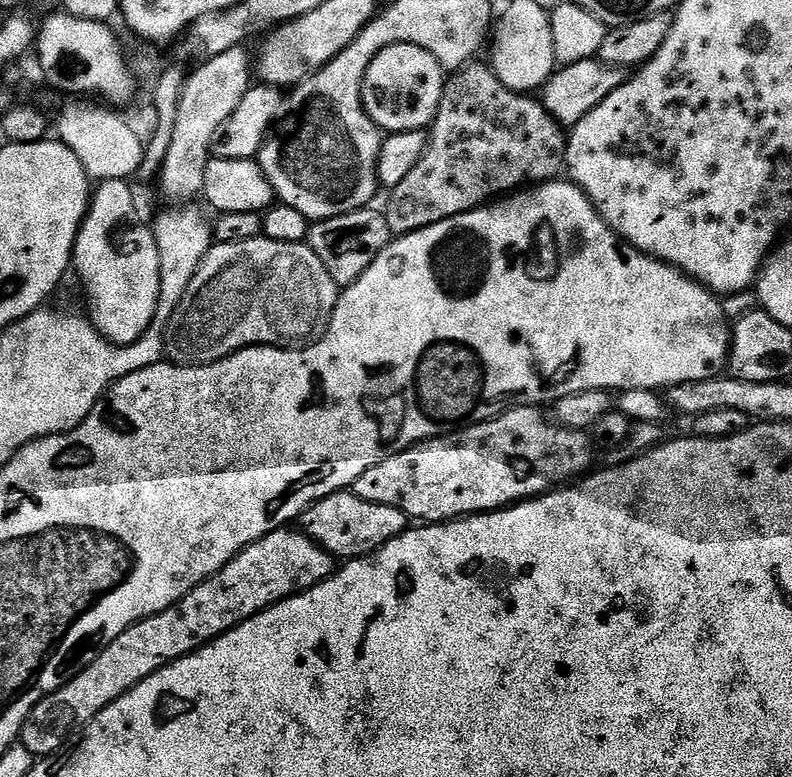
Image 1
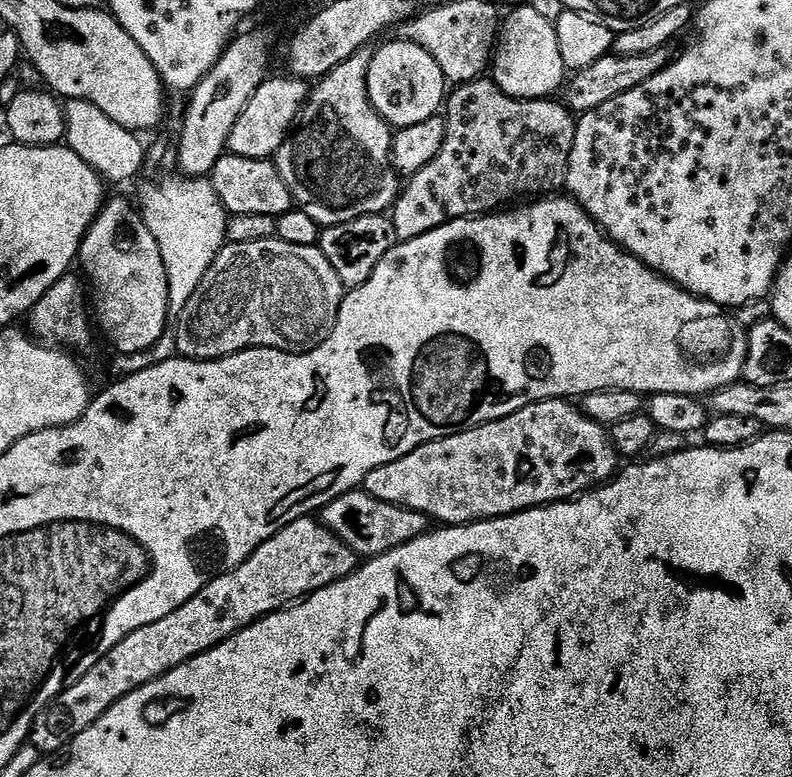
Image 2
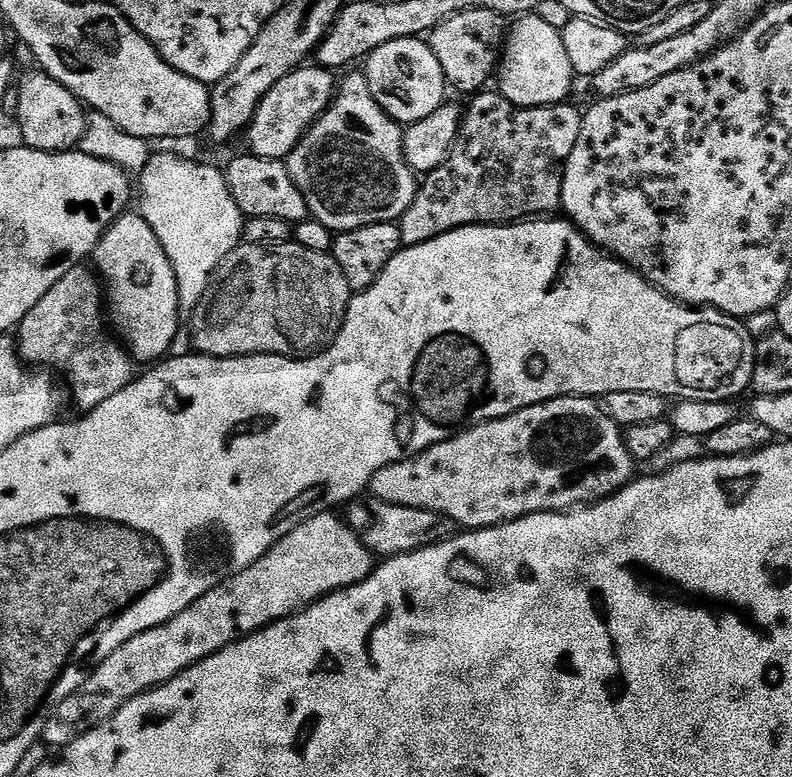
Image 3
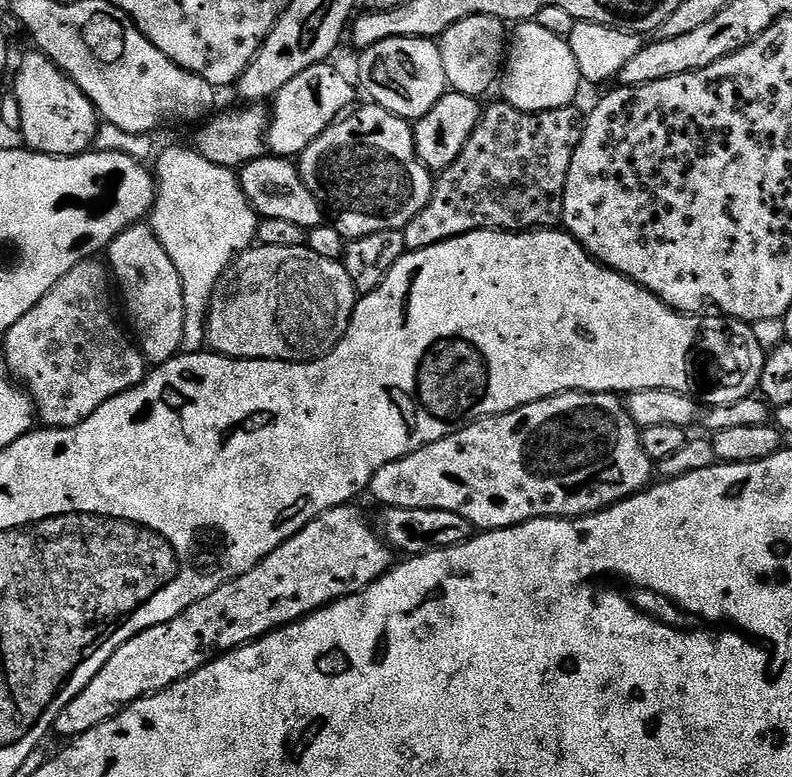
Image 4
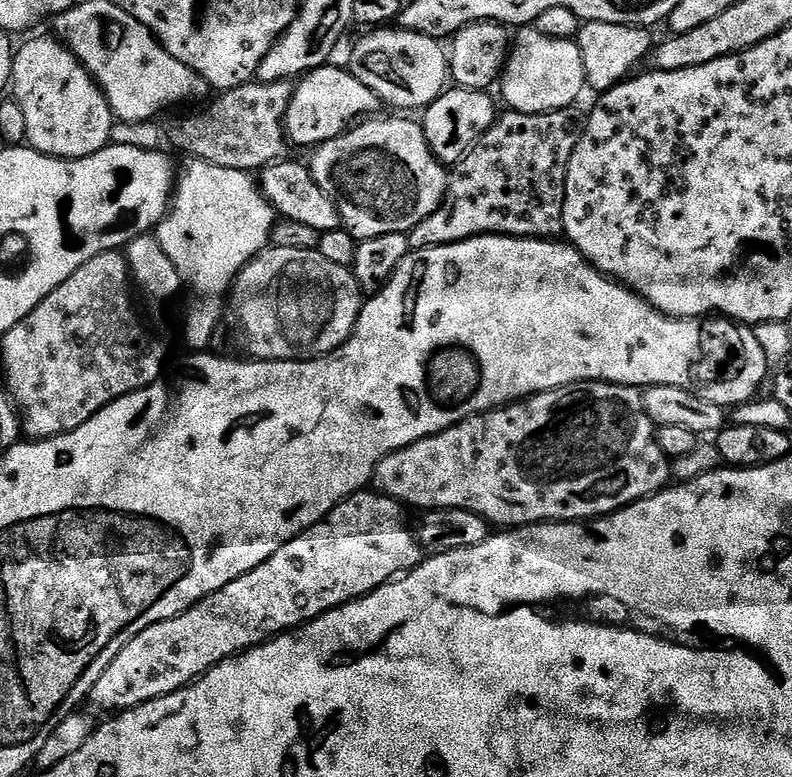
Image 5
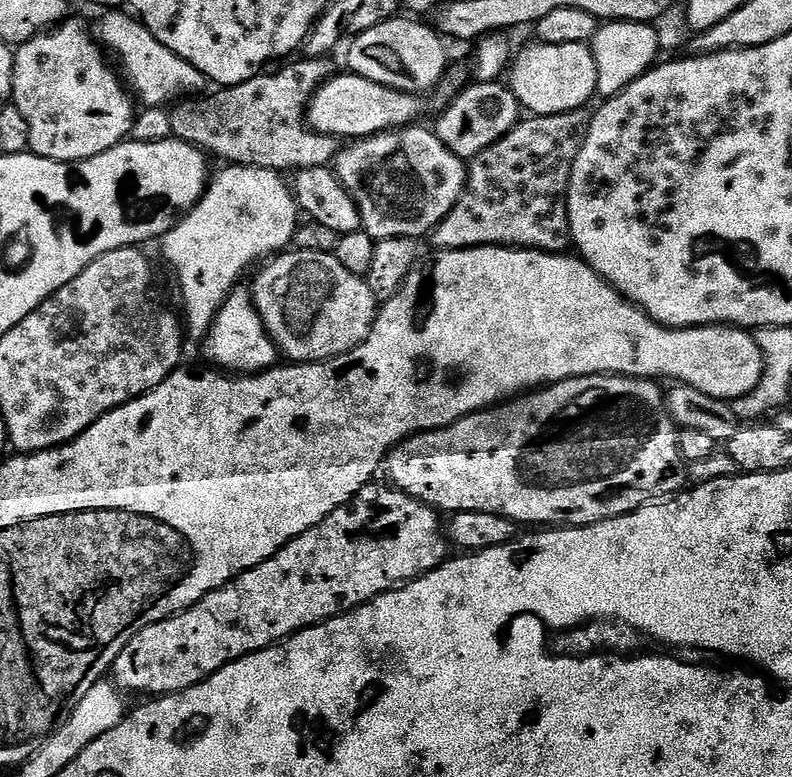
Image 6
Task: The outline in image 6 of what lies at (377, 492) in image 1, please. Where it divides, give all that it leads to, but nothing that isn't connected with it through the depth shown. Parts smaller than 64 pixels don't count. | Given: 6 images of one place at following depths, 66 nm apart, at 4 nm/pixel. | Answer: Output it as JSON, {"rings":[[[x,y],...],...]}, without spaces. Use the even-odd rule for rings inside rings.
{"rings":[[[605,374],[602,376],[571,376],[568,380],[559,380],[539,390],[521,394],[507,402],[501,402],[493,407],[484,408],[480,412],[471,412],[460,420],[455,420],[445,428],[435,428],[429,432],[420,432],[396,445],[384,456],[380,463],[383,479],[398,492],[405,492],[415,500],[420,500],[444,514],[478,510],[482,514],[498,514],[510,518],[517,526],[536,524],[532,526],[567,526],[581,528],[587,524],[597,524],[615,516],[624,516],[628,512],[638,510],[644,504],[659,502],[672,498],[685,487],[684,468],[686,462],[678,450],[676,438],[677,427],[668,415],[666,396],[655,379],[637,378],[634,376],[617,376]]]}

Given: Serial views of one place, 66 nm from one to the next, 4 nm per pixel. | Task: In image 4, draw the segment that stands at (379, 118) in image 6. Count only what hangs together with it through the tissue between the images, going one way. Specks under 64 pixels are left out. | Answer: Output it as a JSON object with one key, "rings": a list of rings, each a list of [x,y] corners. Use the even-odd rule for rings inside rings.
{"rings":[[[332,62],[310,66],[310,70],[302,70],[298,78],[286,82],[286,86],[282,86],[270,108],[268,152],[281,158],[301,156],[306,146],[310,146],[310,142],[318,138],[318,134],[325,132],[335,120],[340,119],[357,103],[357,85],[353,84],[332,65]]]}

